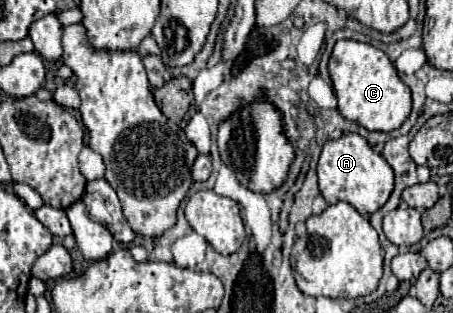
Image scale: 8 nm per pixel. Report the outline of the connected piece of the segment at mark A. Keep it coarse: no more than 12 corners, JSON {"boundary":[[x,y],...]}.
{"boundary":[[360,134],[328,140],[320,194],[372,214],[394,170]]}

